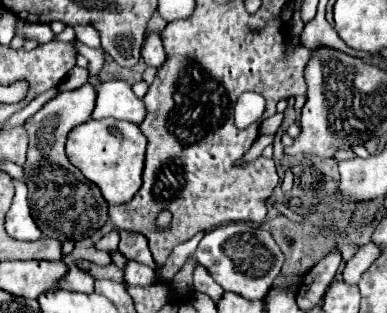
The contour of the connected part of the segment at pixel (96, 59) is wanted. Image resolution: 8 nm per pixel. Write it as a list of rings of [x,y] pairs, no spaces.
[[[78,40],[74,41],[74,45],[78,53],[83,55],[90,63],[88,64],[89,77],[98,74],[104,64],[104,55],[101,55],[100,50],[90,48]]]

